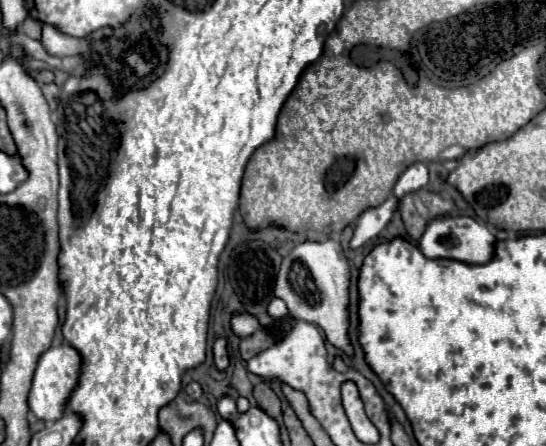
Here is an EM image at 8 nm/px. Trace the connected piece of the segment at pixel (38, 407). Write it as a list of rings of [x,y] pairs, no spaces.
[[[68,343],[58,345],[58,347],[50,347],[46,353],[42,353],[38,367],[36,367],[36,373],[34,373],[34,379],[32,379],[32,389],[28,395],[30,411],[38,419],[54,421],[66,413],[68,399],[70,399],[70,395],[76,389],[78,379],[80,379],[80,367],[82,367],[82,357],[80,357],[78,349],[74,349]]]

